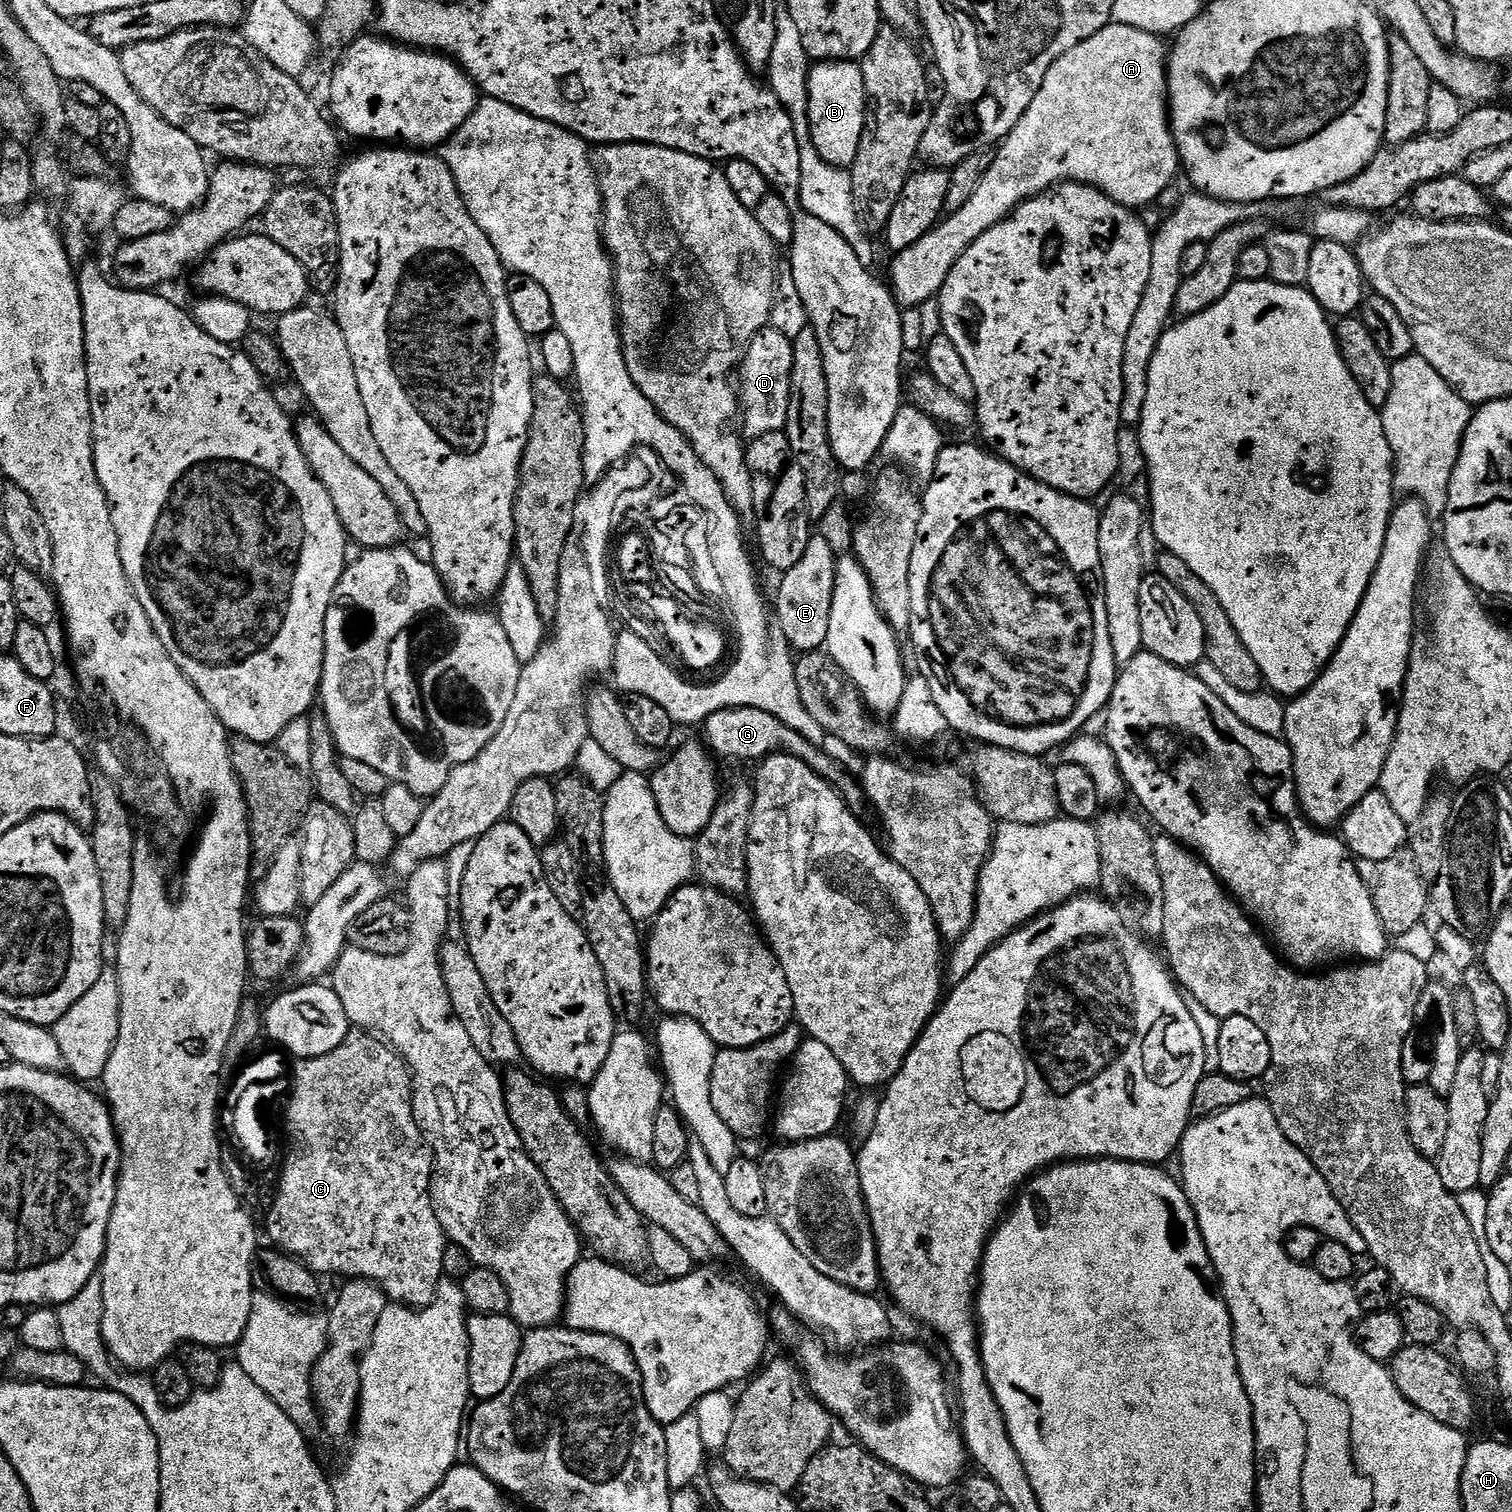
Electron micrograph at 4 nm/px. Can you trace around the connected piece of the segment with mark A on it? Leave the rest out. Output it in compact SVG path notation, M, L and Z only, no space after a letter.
M1115 22L1106 25L1102 30L1098 30L1098 34L1094 34L1094 38L1086 38L1086 42L1078 42L1078 46L1074 46L1074 50L1062 54L1062 58L1058 58L1058 62L1054 62L1054 66L1050 66L1050 70L1042 82L1042 90L1038 90L1038 94L1034 94L1034 102L1030 102L1030 110L1026 110L1026 114L1022 114L1018 126L1014 126L1014 130L1010 130L1008 137L995 149L996 157L990 166L990 171L987 172L986 178L982 178L982 182L978 182L978 190L974 190L970 202L966 202L966 206L962 206L962 210L945 215L935 228L928 231L918 242L914 242L914 246L895 253L891 257L892 280L890 279L890 287L893 296L896 298L896 303L905 309L915 308L925 304L927 300L939 297L940 288L946 282L954 262L958 262L958 258L962 258L962 254L966 254L966 250L974 242L978 242L978 238L982 238L982 234L986 234L986 230L990 230L996 224L1009 219L1013 210L1030 199L1031 196L1038 196L1041 192L1056 187L1057 184L1065 182L1088 184L1092 188L1102 190L1113 200L1133 210L1143 210L1155 205L1159 201L1162 190L1173 187L1175 180L1172 179L1175 178L1176 171L1179 173L1182 168L1180 155L1176 149L1176 140L1172 137L1172 125L1170 123L1170 105L1168 103L1169 55L1169 45L1161 37L1150 34L1146 30L1138 30L1134 26L1126 26Z

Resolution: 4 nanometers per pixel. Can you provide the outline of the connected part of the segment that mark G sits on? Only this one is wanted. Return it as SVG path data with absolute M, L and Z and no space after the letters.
M754 708L722 709L711 712L703 721L703 724L705 736L703 739L706 741L707 747L717 757L725 756L728 760L756 760L755 762L762 762L767 756L779 751L787 752L789 756L806 762L806 766L810 766L810 770L814 770L822 779L833 785L853 812L860 814L863 813L863 808L866 808L863 783L853 773L847 771L841 761L839 764L830 753L826 752L827 750L814 745L813 742L808 742L802 734L798 734L785 726L773 714Z

